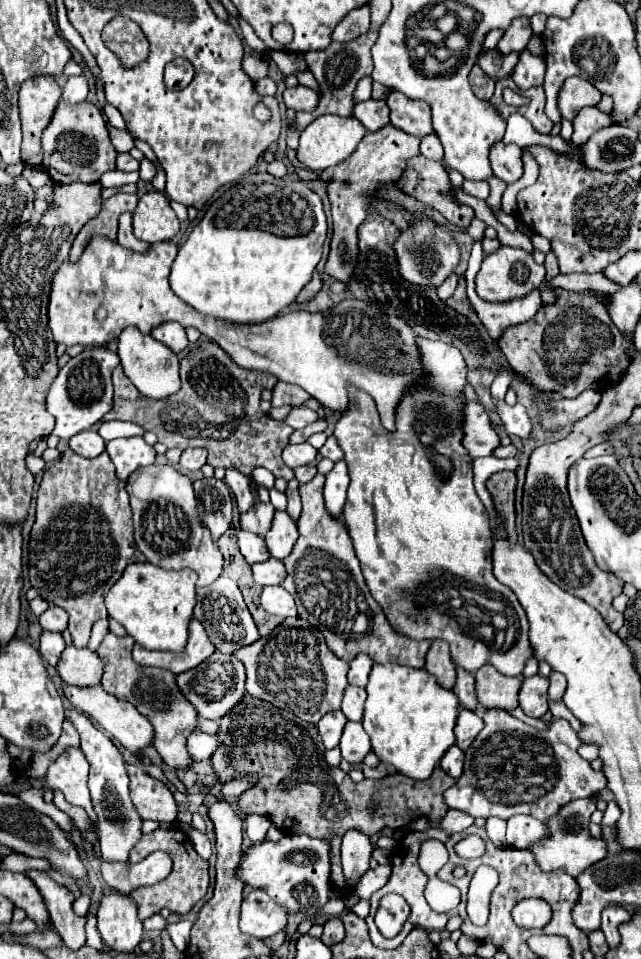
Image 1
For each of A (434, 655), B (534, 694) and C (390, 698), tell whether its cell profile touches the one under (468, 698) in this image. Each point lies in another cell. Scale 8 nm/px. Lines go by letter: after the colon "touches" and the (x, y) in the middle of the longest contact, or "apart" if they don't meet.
A: touches (455, 678)
B: apart
C: touches (458, 698)

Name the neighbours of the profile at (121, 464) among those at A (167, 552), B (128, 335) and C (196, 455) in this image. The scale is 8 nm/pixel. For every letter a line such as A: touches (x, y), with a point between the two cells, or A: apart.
A: touches (137, 469)
B: apart
C: apart

